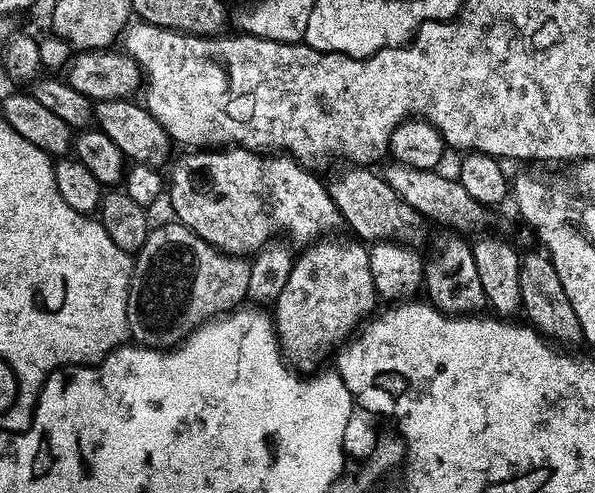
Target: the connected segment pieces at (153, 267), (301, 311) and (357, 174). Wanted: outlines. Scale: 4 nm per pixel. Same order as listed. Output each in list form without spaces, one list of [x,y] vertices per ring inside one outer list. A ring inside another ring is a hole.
[[[171,223],[160,224],[157,228],[155,225],[149,231],[146,242],[135,253],[132,277],[128,279],[128,335],[135,343],[146,348],[174,348],[205,320],[231,312],[246,300],[251,270],[249,261],[243,256],[229,256],[219,248],[210,246],[210,242],[198,238],[198,234],[190,231],[185,224]]]
[[[321,238],[295,257],[290,278],[274,303],[280,351],[291,367],[304,374],[319,369],[323,360],[328,355],[329,359],[377,311],[369,245],[356,238],[336,239]]]
[[[344,166],[333,180],[327,181],[330,198],[338,206],[340,219],[353,228],[364,242],[387,241],[395,238],[404,245],[420,246],[424,240],[426,221],[414,206],[402,202],[395,190],[386,183],[379,171],[368,166]]]

